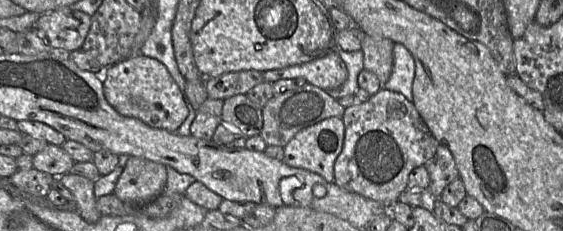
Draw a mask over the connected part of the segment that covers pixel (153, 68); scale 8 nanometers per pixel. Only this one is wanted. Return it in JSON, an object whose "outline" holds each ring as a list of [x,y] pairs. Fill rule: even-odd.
{"outline":[[[135,54],[107,68],[102,73],[107,102],[122,116],[141,120],[150,127],[176,132],[188,116],[178,85],[158,60]]]}

